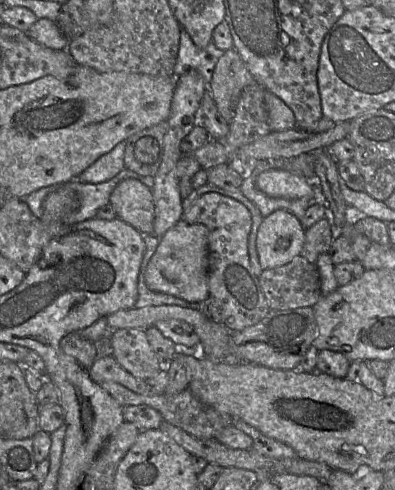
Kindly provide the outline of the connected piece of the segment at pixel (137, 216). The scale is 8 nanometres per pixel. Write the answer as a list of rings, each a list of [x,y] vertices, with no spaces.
[[[136,178],[121,181],[110,195],[116,216],[144,236],[153,235],[155,205],[151,189]]]

